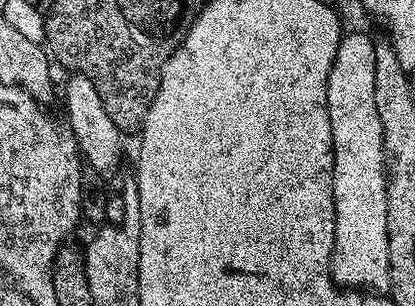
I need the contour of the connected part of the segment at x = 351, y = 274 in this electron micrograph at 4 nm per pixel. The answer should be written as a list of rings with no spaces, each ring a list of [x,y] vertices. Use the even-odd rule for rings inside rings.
[[[344,32],[329,71],[327,106],[333,131],[333,203],[335,242],[331,277],[345,289],[389,286],[387,171],[383,168],[383,128],[373,99],[375,41],[363,33]]]

